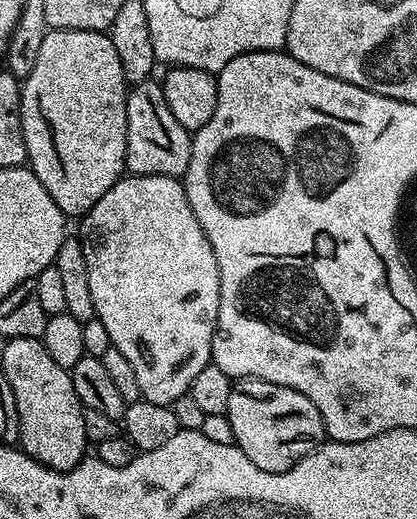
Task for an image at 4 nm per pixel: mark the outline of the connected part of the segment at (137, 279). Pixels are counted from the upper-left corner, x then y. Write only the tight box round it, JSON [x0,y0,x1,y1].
[81,174,219,406]

